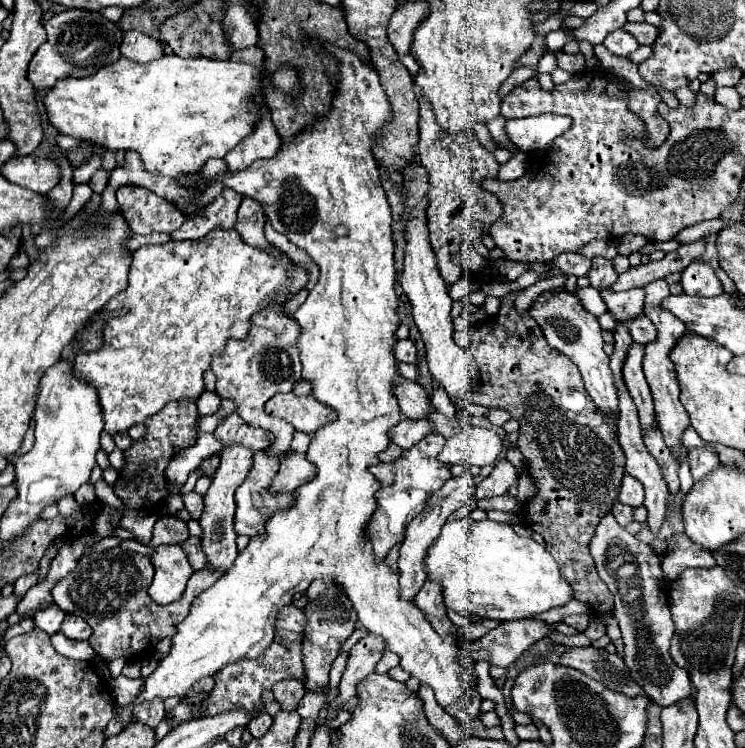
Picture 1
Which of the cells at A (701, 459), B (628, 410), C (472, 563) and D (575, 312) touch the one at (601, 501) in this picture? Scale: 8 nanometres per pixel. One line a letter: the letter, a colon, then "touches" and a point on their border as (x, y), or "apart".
A: apart
B: touches (621, 449)
C: touches (559, 570)
D: touches (574, 364)

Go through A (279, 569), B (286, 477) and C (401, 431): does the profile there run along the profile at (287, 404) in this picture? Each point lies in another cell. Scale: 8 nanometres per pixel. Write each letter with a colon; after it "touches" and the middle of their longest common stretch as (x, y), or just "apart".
A: touches (329, 409)
B: apart
C: apart

